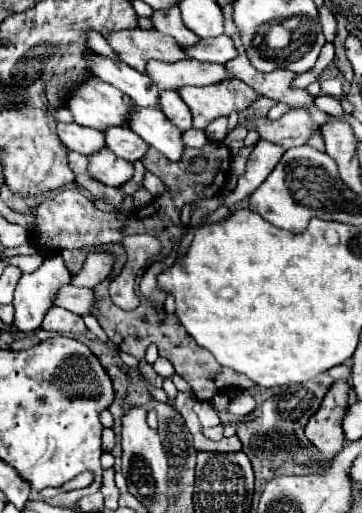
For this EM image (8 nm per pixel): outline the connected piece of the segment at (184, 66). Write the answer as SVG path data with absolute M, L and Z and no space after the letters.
M149 59L147 71L153 85L159 91L179 89L183 85L211 85L229 79L223 65L217 63L201 63L195 59L183 59L179 63L161 63L157 59Z

